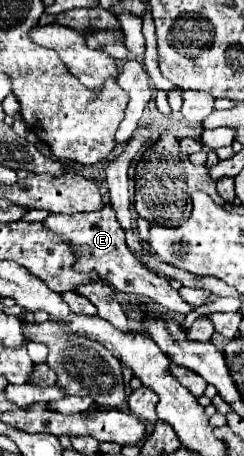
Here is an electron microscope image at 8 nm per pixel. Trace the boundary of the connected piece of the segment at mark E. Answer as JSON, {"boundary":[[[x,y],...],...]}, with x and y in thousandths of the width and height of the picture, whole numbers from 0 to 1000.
{"boundary":[[[439,445],[422,458],[373,463],[373,467],[307,467],[307,471],[225,467],[225,471],[201,471],[184,480],[184,489],[201,489],[209,507],[234,507],[234,515],[266,515],[291,533],[316,533],[316,542],[332,542],[332,559],[348,559],[348,568],[332,568],[332,577],[316,577],[324,594],[398,594],[414,603],[414,616],[447,621],[463,634],[480,634],[496,643],[594,647],[619,660],[652,664],[660,673],[693,678],[693,686],[709,686],[709,691],[775,691],[791,682],[775,673],[775,664],[750,664],[734,643],[693,625],[693,616],[676,607],[652,607],[652,603],[602,594],[594,586],[578,586],[553,572],[545,555],[529,550],[529,542],[512,533],[512,507],[480,485],[471,458],[455,445]]]}

